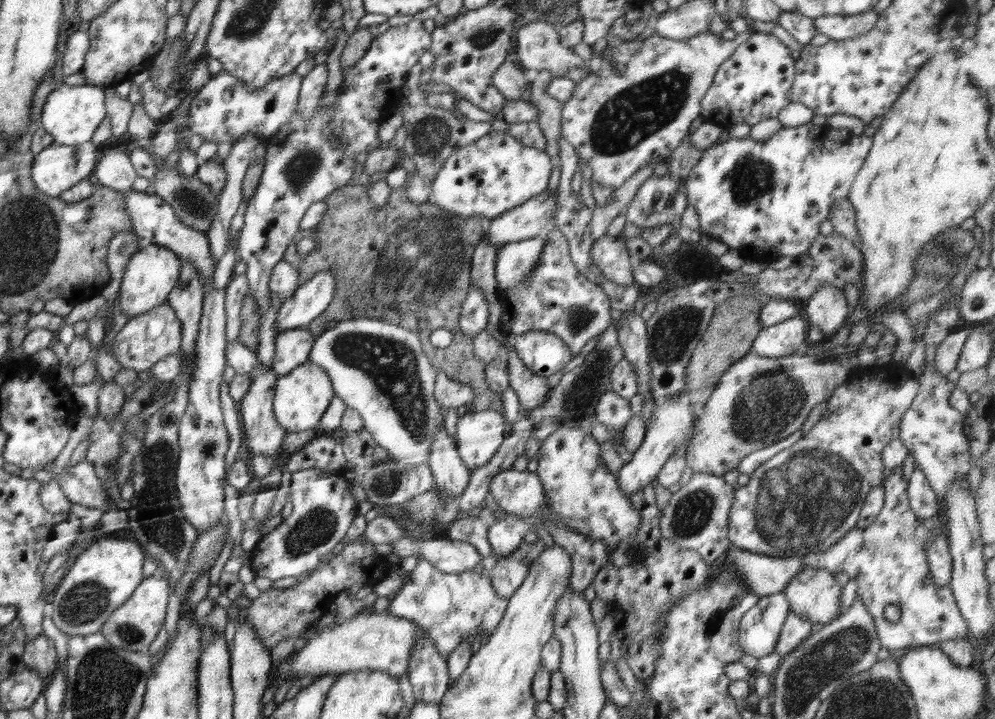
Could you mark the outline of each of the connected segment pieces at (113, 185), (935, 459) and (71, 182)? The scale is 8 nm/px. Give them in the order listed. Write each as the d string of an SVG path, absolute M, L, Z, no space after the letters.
M117 152L104 155L100 159L99 166L95 170L100 186L115 191L125 191L132 188L137 174L128 156L124 152Z
M937 346L925 349L925 363L919 380L919 389L900 420L900 440L914 457L915 466L922 470L925 480L942 500L952 480L966 478L970 472L970 440L964 433L964 418L948 403L956 383L947 382L947 377L937 373L935 352Z
M52 143L35 155L31 178L44 194L58 197L92 174L96 166L96 143L76 146Z

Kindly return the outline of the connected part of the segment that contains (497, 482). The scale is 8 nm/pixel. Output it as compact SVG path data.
M504 470L490 480L489 492L506 513L529 518L546 511L545 491L535 472Z

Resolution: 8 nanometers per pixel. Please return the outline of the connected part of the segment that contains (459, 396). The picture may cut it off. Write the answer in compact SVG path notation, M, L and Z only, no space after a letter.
M442 369L436 370L434 390L436 404L444 409L460 408L466 410L476 396L471 386L448 378Z

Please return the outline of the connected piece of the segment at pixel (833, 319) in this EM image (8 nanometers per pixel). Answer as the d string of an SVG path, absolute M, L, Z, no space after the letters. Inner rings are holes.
M832 284L820 286L801 305L808 325L816 326L825 340L838 332L849 313L843 290Z

